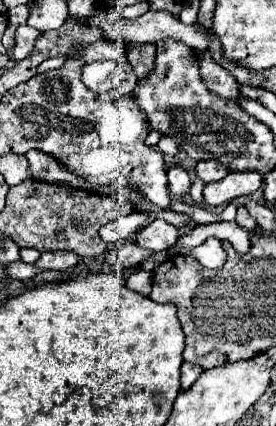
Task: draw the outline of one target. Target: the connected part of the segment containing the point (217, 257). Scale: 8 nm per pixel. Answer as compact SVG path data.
M208 238L204 244L196 246L196 248L180 250L180 254L196 256L196 260L204 268L220 268L226 262L226 254L224 254L222 242L218 238Z

